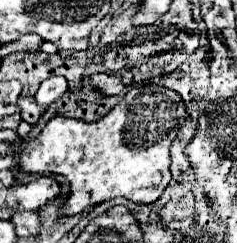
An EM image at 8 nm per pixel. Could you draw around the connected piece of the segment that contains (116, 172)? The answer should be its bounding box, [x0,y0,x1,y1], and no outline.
[19,83,185,215]

